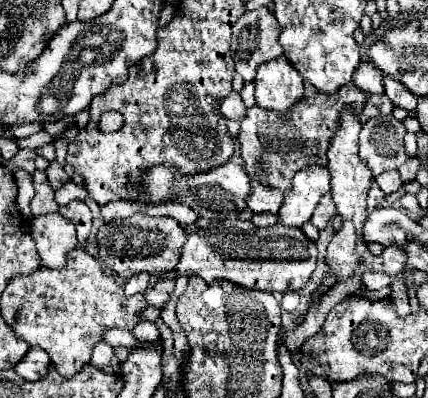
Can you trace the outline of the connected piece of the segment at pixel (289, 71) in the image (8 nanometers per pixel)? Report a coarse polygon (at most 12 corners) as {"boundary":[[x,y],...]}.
{"boundary":[[287,58],[257,68],[261,108],[285,112],[303,98],[303,78]]}

